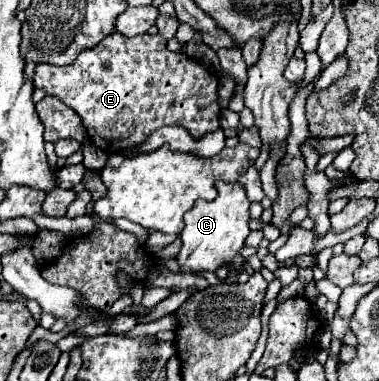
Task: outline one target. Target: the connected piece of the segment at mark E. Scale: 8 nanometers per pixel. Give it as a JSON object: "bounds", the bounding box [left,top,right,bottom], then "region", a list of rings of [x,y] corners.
{"bounds":[34,32,222,154],"region":[[[114,32],[98,46],[82,50],[82,54],[68,66],[38,64],[34,72],[34,86],[70,106],[82,118],[88,138],[98,148],[106,150],[106,154],[118,154],[130,146],[142,144],[154,130],[158,130],[158,126],[184,126],[190,134],[194,134],[194,138],[220,128],[222,108],[218,104],[218,78],[206,70],[206,66],[186,58],[184,52],[170,52],[160,34],[140,34],[128,38]]]}

